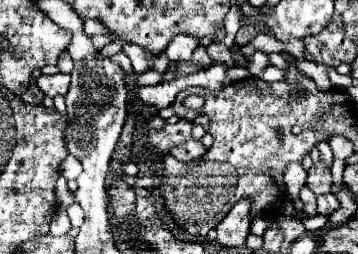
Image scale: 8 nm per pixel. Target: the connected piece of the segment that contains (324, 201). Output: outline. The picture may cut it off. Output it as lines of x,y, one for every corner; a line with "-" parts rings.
324,194
324,196
318,196
318,214
324,214
324,216
328,216
328,214
332,214
334,210
338,210
340,208
340,202
338,202
338,198
334,196
334,194

